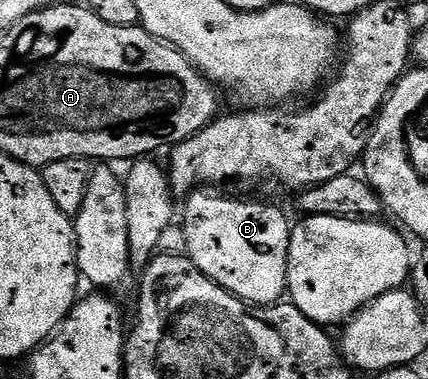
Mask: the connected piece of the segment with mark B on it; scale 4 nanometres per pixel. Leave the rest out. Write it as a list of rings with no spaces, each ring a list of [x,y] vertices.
[[[209,191],[188,194],[183,228],[187,235],[185,253],[204,277],[223,286],[253,307],[278,304],[286,296],[289,280],[289,234],[291,221],[277,205],[232,201],[212,197]]]

